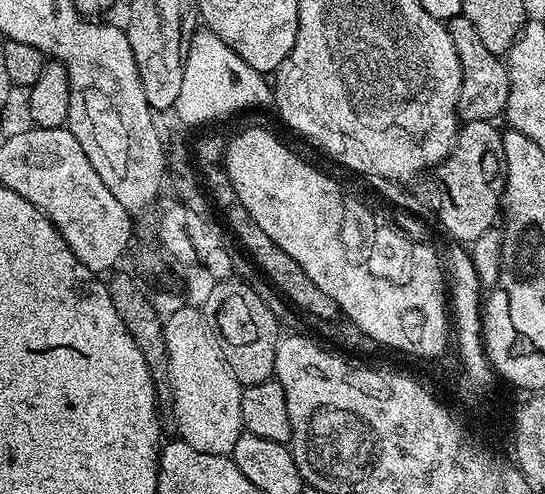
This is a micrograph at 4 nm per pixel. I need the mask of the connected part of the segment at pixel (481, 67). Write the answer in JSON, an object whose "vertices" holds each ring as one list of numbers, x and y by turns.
{"vertices":[[454,16,451,20,445,21,448,34,452,38,452,46,456,46,456,54,460,58,460,66,462,67,462,81,460,82,460,92,458,94,458,114,463,121,467,120,489,120,497,121,506,111,506,103,508,102,508,90,510,89,510,70,507,61,501,55,492,50,488,50,488,46,484,46,484,42,480,42,480,34,476,34,476,26,472,26,472,22,466,16]]}

